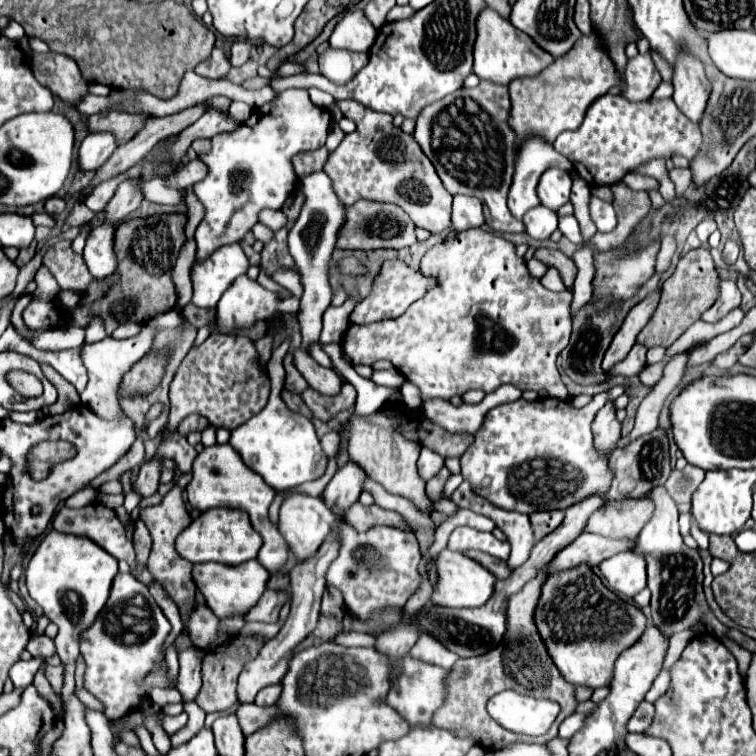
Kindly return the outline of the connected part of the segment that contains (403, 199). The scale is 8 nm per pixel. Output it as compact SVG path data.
M355 100L337 102L343 116L357 124L355 132L345 134L341 144L329 154L325 172L333 182L333 190L341 204L351 206L365 198L375 202L393 202L401 206L409 218L433 234L451 226L451 194L445 190L433 164L423 154L411 134L393 126L393 118L383 112L373 112Z

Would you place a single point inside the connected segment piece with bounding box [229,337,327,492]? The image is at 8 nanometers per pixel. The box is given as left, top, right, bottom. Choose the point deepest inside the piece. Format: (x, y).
(282, 446)

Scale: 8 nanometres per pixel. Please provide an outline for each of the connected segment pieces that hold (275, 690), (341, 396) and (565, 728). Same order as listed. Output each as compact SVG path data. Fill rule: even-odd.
M277 684L277 686L267 686L265 690L261 690L259 694L257 694L257 698L255 698L255 704L257 706L273 706L277 700L279 700L279 696L281 696L281 686Z
M345 382L341 386L339 394L335 394L335 396L325 396L325 394L319 394L313 388L307 388L307 390L301 392L301 398L309 406L309 410L313 412L315 418L327 422L327 420L335 418L341 410L349 408L355 402L357 392L355 392L355 388L349 382Z
M571 714L569 718L563 720L563 724L559 726L559 738L571 738L581 726L583 726L583 714Z

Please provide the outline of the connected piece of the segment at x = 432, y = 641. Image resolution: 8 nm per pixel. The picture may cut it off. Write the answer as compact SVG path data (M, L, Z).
M423 632L419 636L419 640L415 642L415 646L411 648L411 656L417 660L425 660L425 662L433 662L437 666L443 668L453 668L453 662L459 660L459 656L451 650L445 648L445 644L441 644L435 636Z

